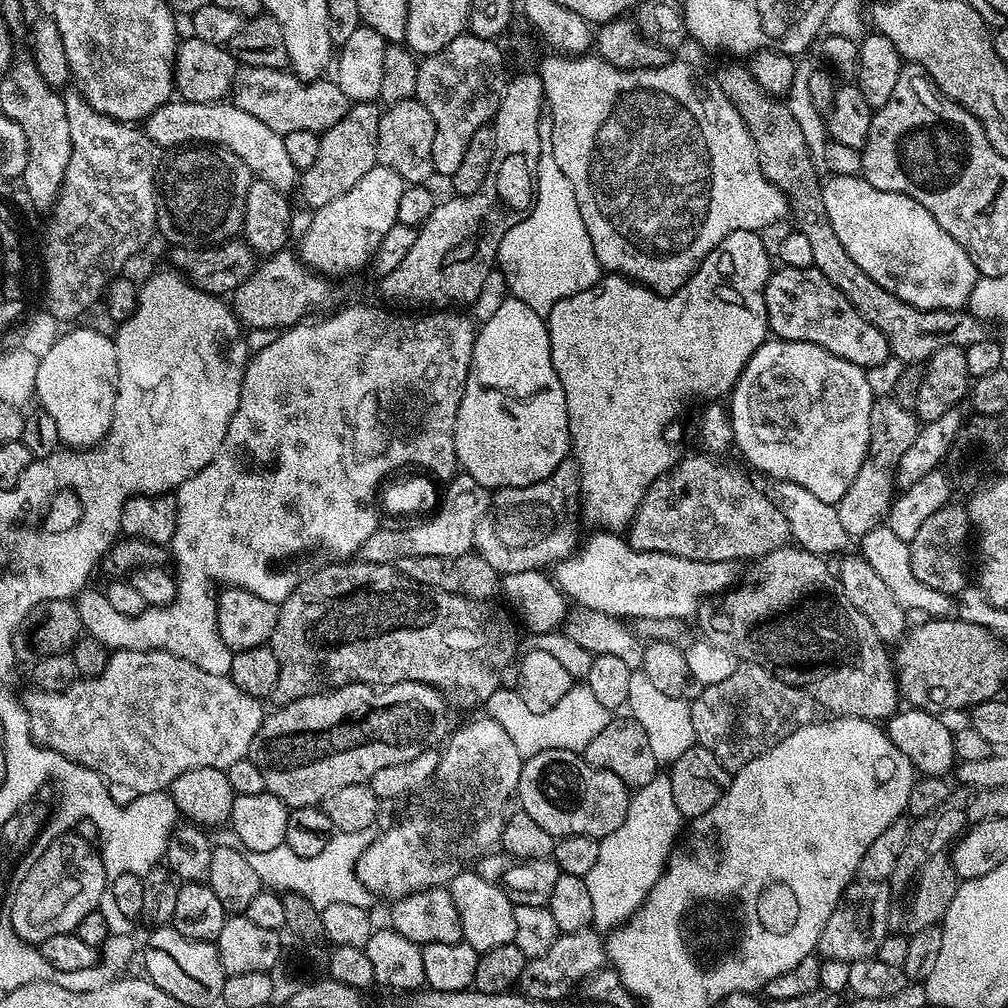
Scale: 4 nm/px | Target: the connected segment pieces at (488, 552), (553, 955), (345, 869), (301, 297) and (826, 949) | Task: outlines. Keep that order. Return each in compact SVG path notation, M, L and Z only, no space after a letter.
M565 458L565 460L554 470L554 474L552 476L547 476L542 482L534 482L533 484L528 483L524 488L499 489L499 491L491 497L487 514L482 518L482 522L478 522L478 526L474 530L474 548L482 558L486 558L486 562L490 562L490 566L494 566L496 572L501 574L506 572L518 574L522 570L544 570L547 569L547 564L549 564L549 566L555 565L557 562L564 560L565 557L572 555L574 549L577 547L578 541L581 539L580 524L582 525L580 468L576 465L575 459Z
M595 927L577 932L566 932L556 937L554 946L538 958L529 960L522 970L518 991L526 998L542 1002L563 1002L572 991L579 989L589 976L600 971L606 964L606 940Z
M372 828L356 832L336 832L320 855L302 858L290 850L287 844L275 847L271 852L256 851L247 853L248 861L255 866L255 873L261 883L281 893L298 893L316 909L322 910L336 902L347 902L352 906L369 909L374 897L368 888L357 878L356 864L374 839Z
M295 251L275 252L272 256L261 259L255 271L242 286L231 293L230 303L236 317L245 329L275 328L283 330L299 324L307 312L320 308L332 296L332 288L321 273L309 268Z
M879 880L853 882L834 906L830 918L826 918L826 926L822 926L822 934L816 943L816 952L824 960L853 964L855 960L875 956L878 946L887 935L889 935L887 883Z

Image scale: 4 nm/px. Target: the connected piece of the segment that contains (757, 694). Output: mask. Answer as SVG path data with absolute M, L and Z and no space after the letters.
M747 662L737 663L734 674L723 682L703 685L698 698L691 701L691 705L696 744L710 750L710 754L714 754L714 758L718 758L718 762L722 762L722 766L732 774L746 766L746 762L758 758L758 754L766 754L766 750L778 746L782 738L790 738L794 730L802 730L802 726L813 723L818 716L818 705L810 694L782 682L770 670Z

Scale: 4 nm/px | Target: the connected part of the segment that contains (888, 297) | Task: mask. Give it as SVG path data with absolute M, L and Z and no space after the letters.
M732 62L724 64L714 72L718 86L726 98L738 110L750 138L754 142L754 150L758 154L758 162L762 166L762 174L778 190L782 190L788 198L790 220L795 231L806 234L814 253L812 267L819 270L834 287L882 334L888 343L889 353L905 366L916 366L927 361L942 346L958 346L969 348L974 342L989 339L989 325L964 308L915 308L902 298L890 294L890 290L882 290L866 274L852 258L846 254L842 242L838 242L838 234L834 234L834 226L830 226L830 214L826 214L826 202L822 191L822 180L818 175L815 163L811 158L810 147L802 135L797 119L791 114L783 99L772 96L758 82L754 82L754 74L750 74L747 63Z

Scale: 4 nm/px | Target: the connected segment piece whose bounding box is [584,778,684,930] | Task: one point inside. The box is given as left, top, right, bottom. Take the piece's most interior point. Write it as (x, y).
(630, 860)

